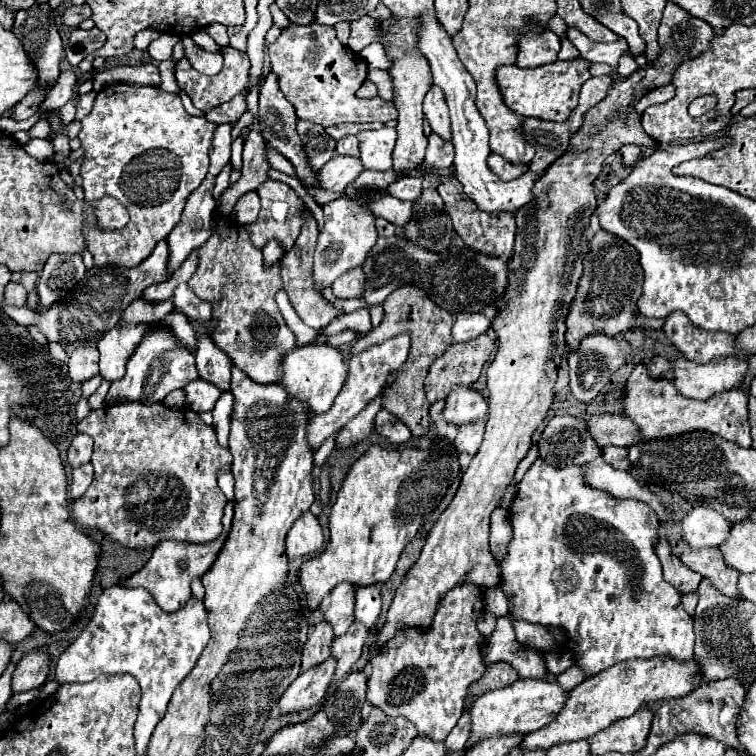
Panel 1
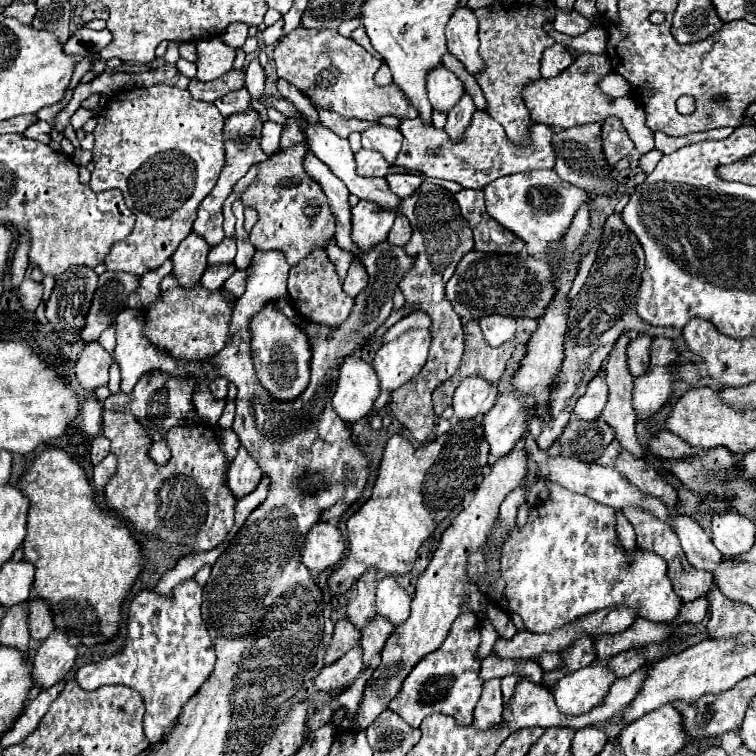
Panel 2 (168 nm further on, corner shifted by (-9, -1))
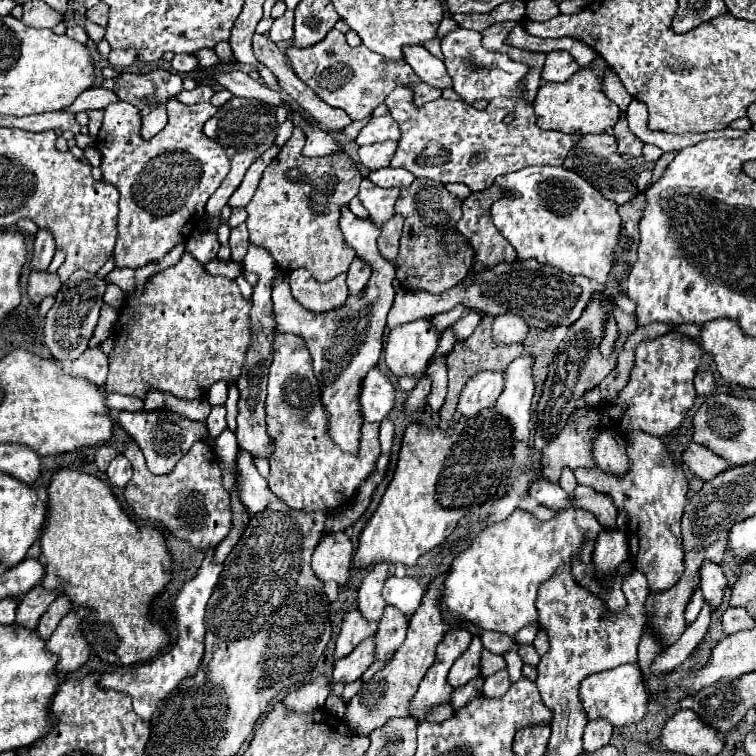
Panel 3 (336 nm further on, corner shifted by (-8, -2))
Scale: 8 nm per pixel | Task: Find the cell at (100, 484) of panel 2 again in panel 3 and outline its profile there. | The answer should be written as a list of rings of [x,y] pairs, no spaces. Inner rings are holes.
[[[117,454],[117,458],[109,464],[105,474],[107,474],[107,482],[111,486],[123,488],[131,480],[131,464],[129,464],[129,460],[125,456]]]

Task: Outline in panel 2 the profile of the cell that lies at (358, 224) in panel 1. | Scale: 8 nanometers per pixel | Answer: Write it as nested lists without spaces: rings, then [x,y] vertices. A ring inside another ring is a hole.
[[[360,201],[356,207],[352,207],[352,239],[360,249],[368,251],[380,241],[386,241],[394,219],[394,211],[384,211],[372,201]]]

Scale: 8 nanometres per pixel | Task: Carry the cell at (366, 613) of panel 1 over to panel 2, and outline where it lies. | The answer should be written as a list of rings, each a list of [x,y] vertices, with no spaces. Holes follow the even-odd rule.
[[[388,575],[378,583],[378,593],[376,593],[376,607],[382,617],[392,621],[394,625],[400,625],[408,619],[410,615],[410,601],[412,597],[398,585],[398,581]]]

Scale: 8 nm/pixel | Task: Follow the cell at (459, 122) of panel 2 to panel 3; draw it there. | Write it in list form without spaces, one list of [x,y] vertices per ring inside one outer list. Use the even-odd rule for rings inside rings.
[[[457,28],[443,36],[441,50],[445,56],[445,66],[449,76],[453,78],[453,90],[461,96],[463,102],[473,104],[477,100],[493,100],[497,96],[519,96],[521,80],[527,72],[525,64],[513,62],[509,56],[499,52],[487,52],[481,46],[481,34],[467,28]]]

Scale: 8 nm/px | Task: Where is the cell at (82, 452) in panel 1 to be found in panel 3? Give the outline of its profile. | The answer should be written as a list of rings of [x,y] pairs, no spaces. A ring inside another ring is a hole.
[[[99,446],[97,448],[97,454],[95,454],[95,464],[99,470],[107,470],[107,464],[117,456],[117,450],[111,448],[111,446]]]

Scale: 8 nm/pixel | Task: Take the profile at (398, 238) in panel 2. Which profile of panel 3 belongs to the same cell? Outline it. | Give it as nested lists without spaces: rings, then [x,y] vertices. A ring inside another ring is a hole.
[[[395,214],[387,224],[383,224],[381,228],[381,236],[377,240],[379,244],[379,252],[387,258],[387,260],[395,260],[399,254],[399,238],[401,238],[401,230],[403,230],[403,216]]]

